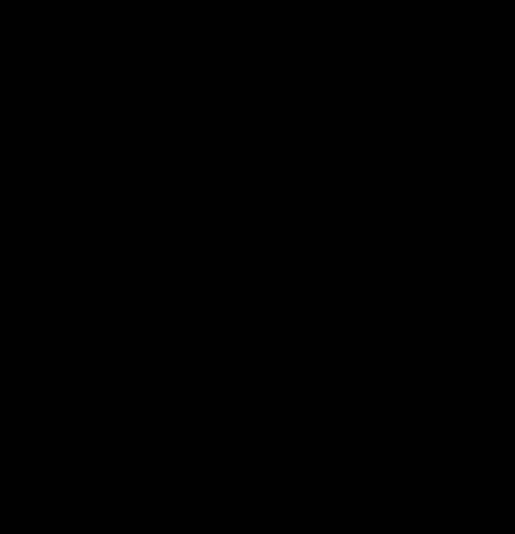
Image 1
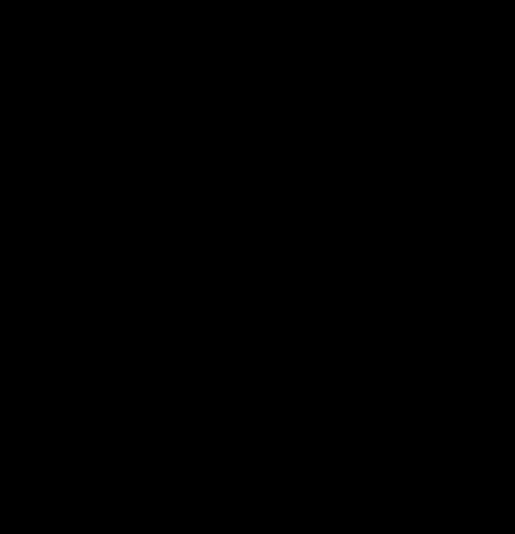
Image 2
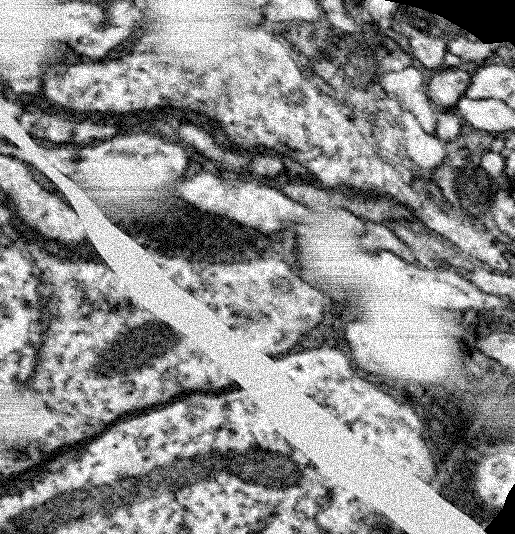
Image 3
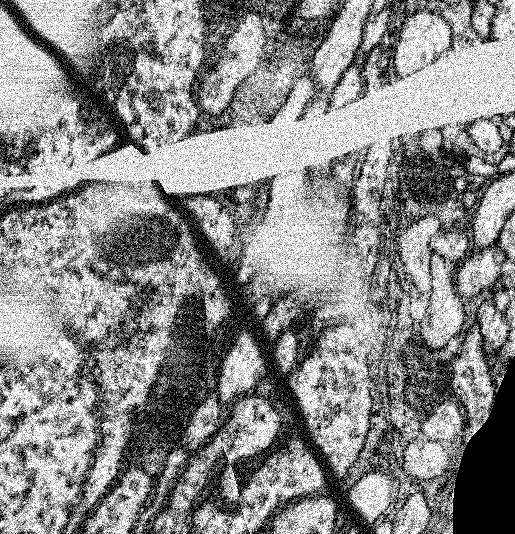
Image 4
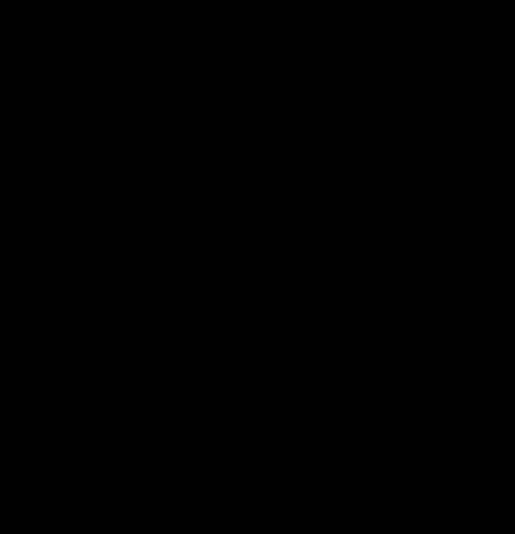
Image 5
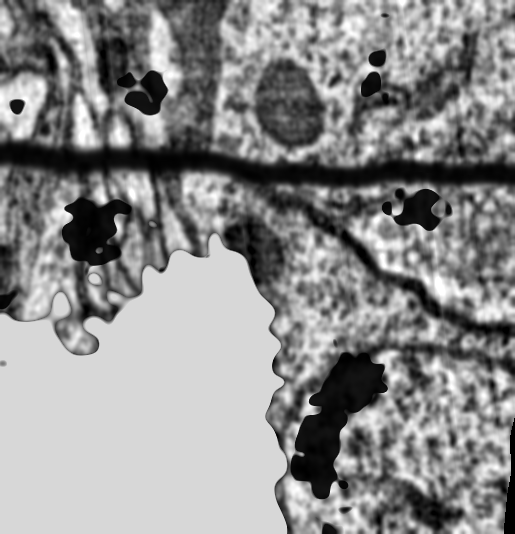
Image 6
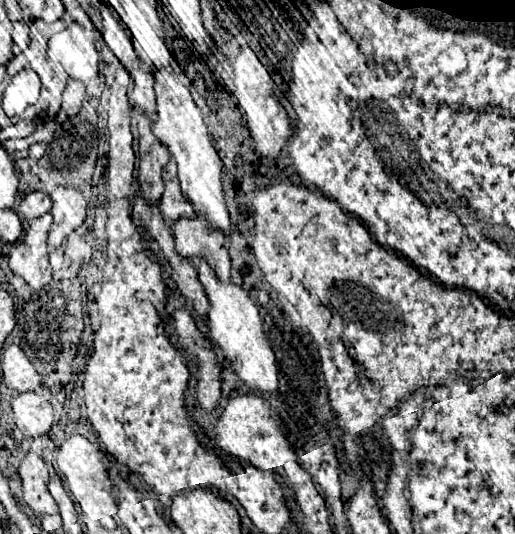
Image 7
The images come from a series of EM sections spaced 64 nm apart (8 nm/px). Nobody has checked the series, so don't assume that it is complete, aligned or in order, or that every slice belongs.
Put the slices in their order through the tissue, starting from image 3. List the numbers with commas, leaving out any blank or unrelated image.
3, 7, 4, 6

